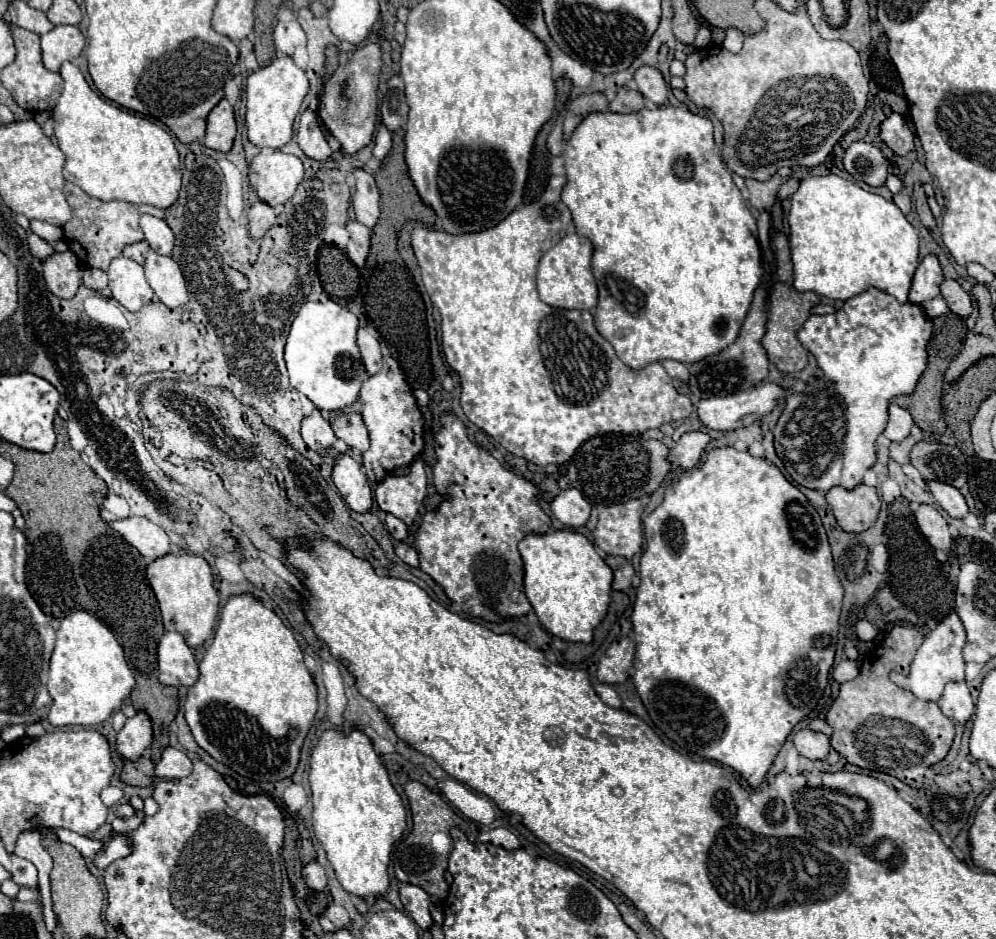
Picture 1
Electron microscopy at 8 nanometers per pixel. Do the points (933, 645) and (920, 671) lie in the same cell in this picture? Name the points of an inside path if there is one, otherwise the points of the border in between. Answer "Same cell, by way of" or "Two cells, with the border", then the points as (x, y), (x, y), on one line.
Same cell, by way of (923, 658)

